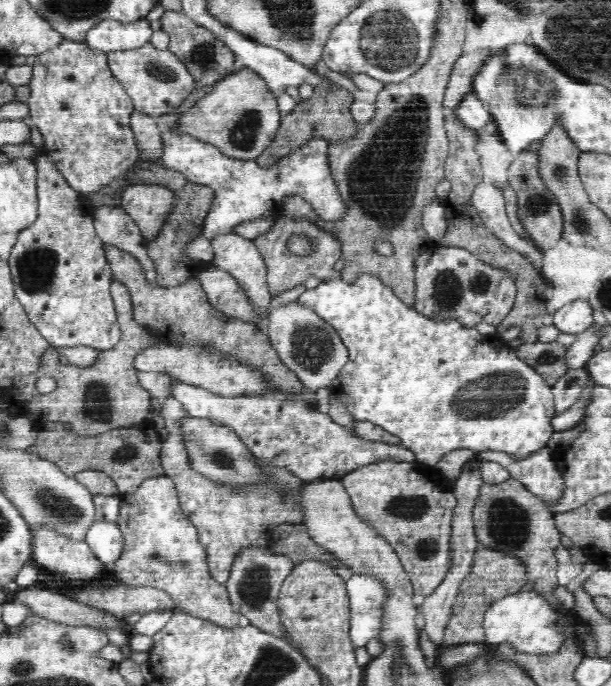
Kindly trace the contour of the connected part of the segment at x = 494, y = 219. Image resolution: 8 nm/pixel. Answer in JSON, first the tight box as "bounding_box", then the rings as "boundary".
{"bounding_box":[471,180,541,272],"boundary":[[[481,180],[472,192],[471,205],[478,211],[483,225],[507,247],[522,255],[527,255],[536,272],[541,270],[540,250],[528,239],[522,238],[511,225],[504,207],[504,197],[500,188]]]}

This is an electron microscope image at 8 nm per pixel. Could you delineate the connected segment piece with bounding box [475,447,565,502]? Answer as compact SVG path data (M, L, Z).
M548 447L530 454L526 458L516 458L506 452L488 450L477 452L477 460L484 462L497 462L503 466L512 478L516 478L530 492L533 492L547 502L558 502L564 492L564 479L553 459L551 449Z

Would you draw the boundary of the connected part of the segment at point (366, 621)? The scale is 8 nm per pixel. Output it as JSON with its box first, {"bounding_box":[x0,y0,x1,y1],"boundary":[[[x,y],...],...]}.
{"bounding_box":[345,574,387,648],"boundary":[[[350,574],[350,578],[345,581],[345,587],[349,596],[349,637],[355,648],[365,647],[368,640],[376,638],[380,634],[381,610],[387,599],[387,592],[383,582],[371,576],[371,574]]]}

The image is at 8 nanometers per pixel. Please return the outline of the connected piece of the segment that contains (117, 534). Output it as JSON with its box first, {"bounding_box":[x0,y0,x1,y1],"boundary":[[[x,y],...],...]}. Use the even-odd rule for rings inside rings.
{"bounding_box":[85,521,124,566],"boundary":[[[95,521],[90,525],[85,540],[92,554],[96,555],[98,561],[104,563],[104,566],[121,557],[124,541],[121,530],[115,523]]]}

